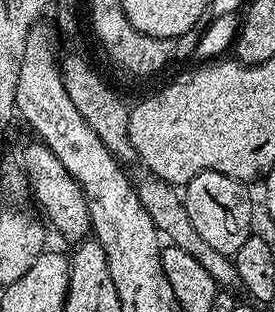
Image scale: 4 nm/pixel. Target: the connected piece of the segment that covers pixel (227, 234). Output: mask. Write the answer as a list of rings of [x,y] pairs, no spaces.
[[[203,171],[198,173],[183,188],[182,198],[190,222],[199,236],[218,253],[236,256],[238,249],[254,234],[252,227],[252,199],[243,182],[222,173]]]

